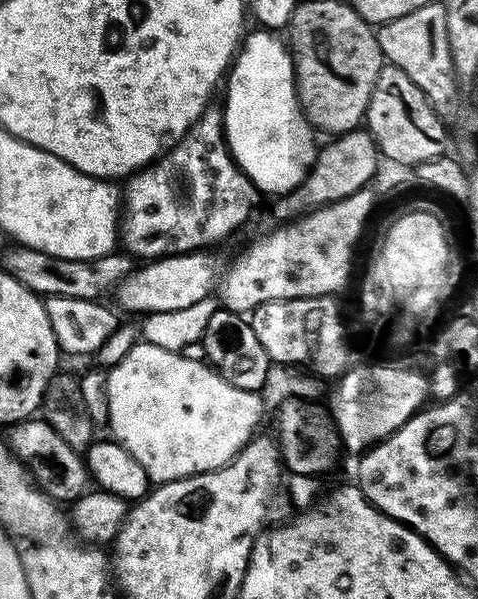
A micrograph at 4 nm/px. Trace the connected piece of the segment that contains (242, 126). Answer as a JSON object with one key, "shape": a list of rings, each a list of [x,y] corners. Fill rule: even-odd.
{"shape":[[[255,28],[242,39],[241,49],[236,53],[225,78],[225,86],[231,91],[227,94],[227,107],[223,110],[223,130],[227,133],[226,149],[231,149],[230,157],[234,165],[250,178],[256,191],[274,196],[284,196],[305,181],[315,162],[317,145],[313,127],[299,108],[299,95],[295,92],[295,63],[292,62],[288,47],[272,31]]]}

